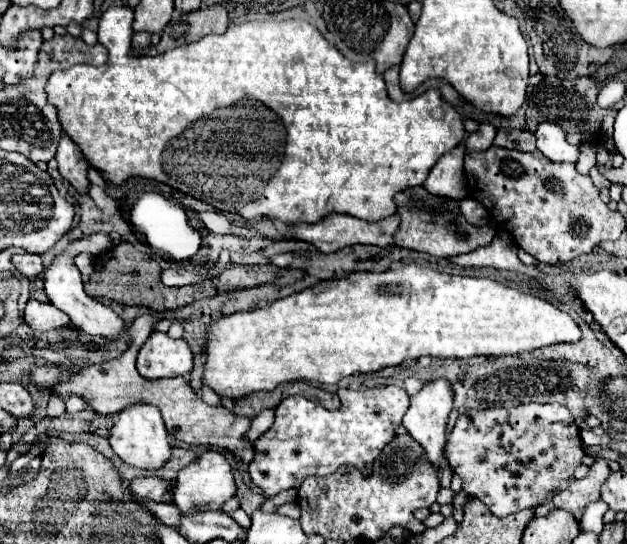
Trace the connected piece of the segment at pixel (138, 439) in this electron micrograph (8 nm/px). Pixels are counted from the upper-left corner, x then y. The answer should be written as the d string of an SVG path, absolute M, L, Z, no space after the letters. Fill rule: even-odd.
M134 404L116 416L116 424L110 430L110 446L130 466L140 470L158 470L172 458L172 446L160 410L152 404Z

